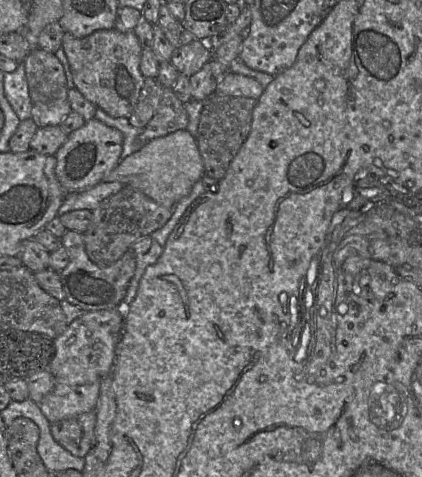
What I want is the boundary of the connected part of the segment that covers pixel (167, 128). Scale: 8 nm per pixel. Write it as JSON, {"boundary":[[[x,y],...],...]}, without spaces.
{"boundary":[[[163,88],[159,105],[139,134],[139,145],[143,146],[149,141],[165,136],[177,130],[186,129],[188,124],[187,111],[171,88]]]}

